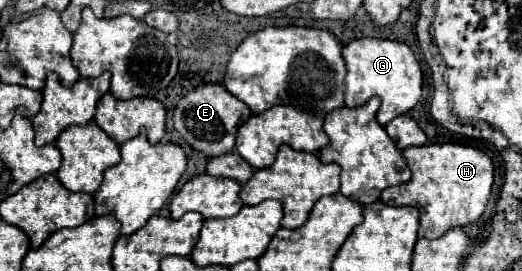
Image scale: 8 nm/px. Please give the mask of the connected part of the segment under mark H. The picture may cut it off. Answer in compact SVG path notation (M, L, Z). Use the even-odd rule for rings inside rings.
M427 143L421 147L403 149L403 157L411 167L411 179L381 193L387 205L411 205L419 209L419 237L437 239L451 227L465 227L481 217L491 197L493 161L471 145L461 143Z

